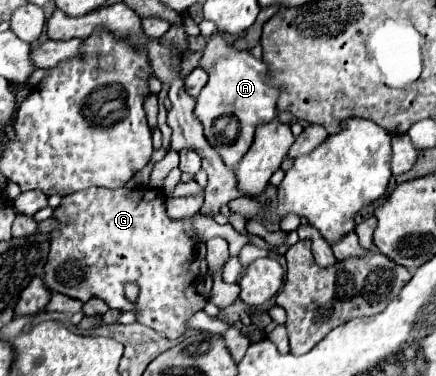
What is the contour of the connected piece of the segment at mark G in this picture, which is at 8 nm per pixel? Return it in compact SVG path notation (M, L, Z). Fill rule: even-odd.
M88 188L84 192L74 192L62 198L62 204L54 210L54 218L60 220L60 228L52 232L50 254L46 262L44 284L66 296L88 302L90 298L102 298L110 308L118 308L122 312L138 310L138 322L150 326L158 334L176 340L184 334L186 318L202 310L206 300L198 294L196 284L198 276L188 272L188 264L194 258L196 236L192 232L192 220L170 220L164 206L164 196L154 188ZM126 284L136 284L140 288L136 304L130 302L124 294Z

